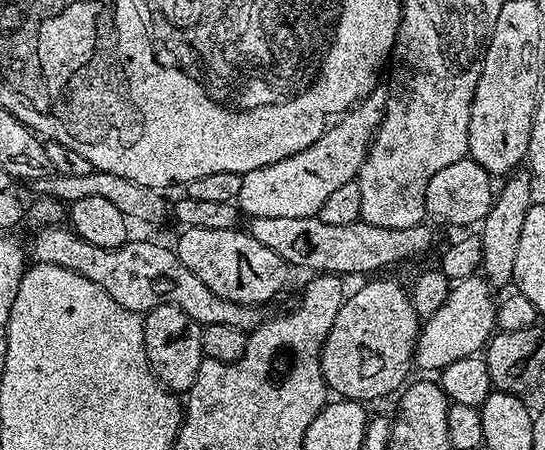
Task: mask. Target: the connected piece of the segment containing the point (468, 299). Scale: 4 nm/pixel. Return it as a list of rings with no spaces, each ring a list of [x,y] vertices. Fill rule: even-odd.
[[[485,278],[459,279],[446,295],[446,300],[430,315],[430,320],[421,324],[418,340],[414,346],[413,366],[422,371],[441,372],[452,361],[477,356],[495,334],[494,309],[496,306],[492,288]]]

